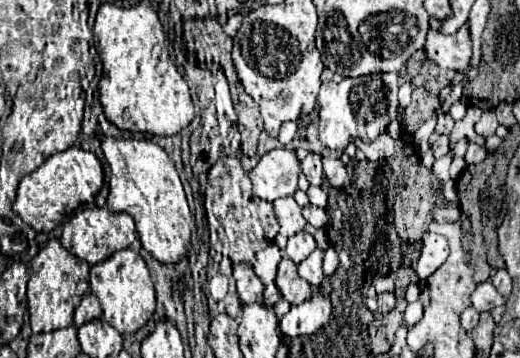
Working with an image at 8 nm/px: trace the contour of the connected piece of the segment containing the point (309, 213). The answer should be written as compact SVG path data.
M308 204L308 206L302 208L302 216L304 216L306 222L312 224L314 228L322 228L322 226L328 222L328 214L326 214L322 208L312 206L312 204Z

